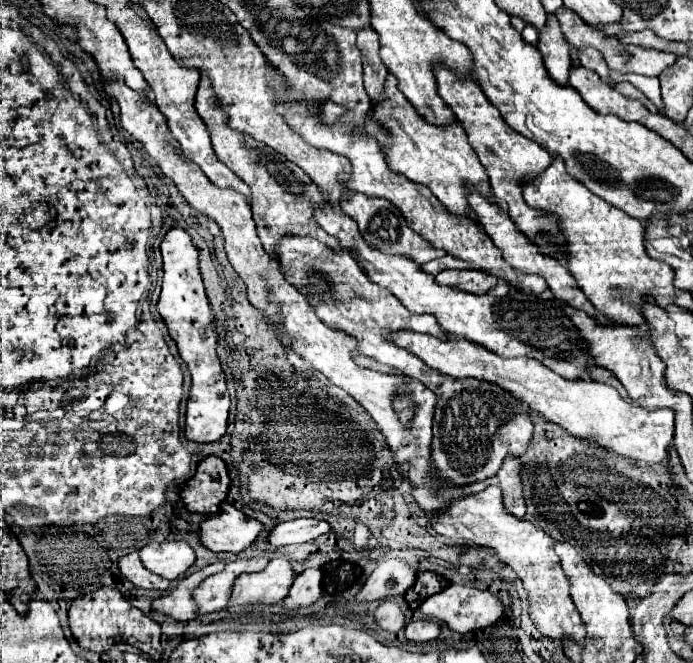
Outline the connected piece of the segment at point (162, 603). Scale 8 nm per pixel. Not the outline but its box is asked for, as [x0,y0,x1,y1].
[153,561,225,621]

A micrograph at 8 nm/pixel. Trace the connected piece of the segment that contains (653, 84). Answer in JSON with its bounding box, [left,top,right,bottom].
[609,71,667,115]

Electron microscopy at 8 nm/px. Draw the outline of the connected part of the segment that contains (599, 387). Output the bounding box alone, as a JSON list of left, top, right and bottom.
[393,331,675,463]

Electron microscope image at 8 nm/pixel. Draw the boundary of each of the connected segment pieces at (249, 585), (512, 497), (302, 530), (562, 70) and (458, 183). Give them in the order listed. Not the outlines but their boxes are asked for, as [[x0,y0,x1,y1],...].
[[229,555,295,607],[483,455,527,517],[269,519,331,547],[537,15,571,85],[373,75,491,217]]

